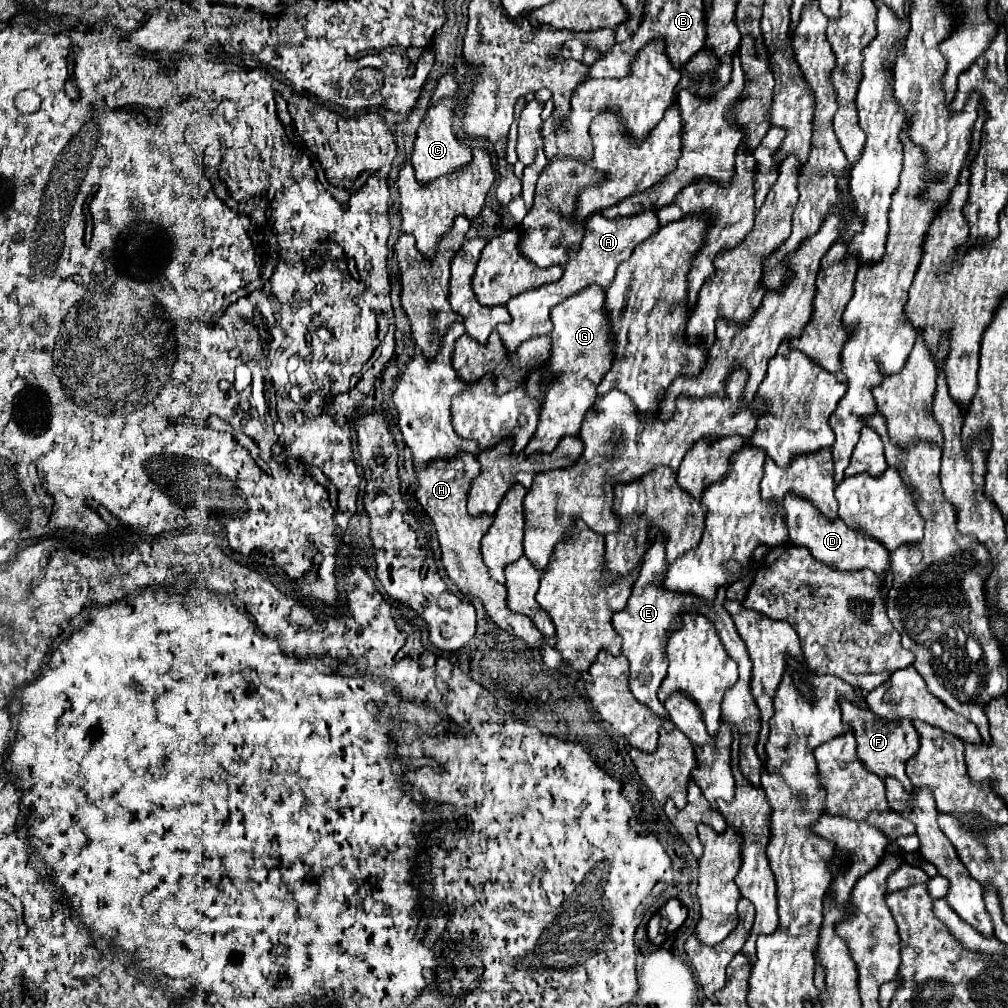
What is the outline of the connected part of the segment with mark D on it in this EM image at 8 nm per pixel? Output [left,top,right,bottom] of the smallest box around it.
[782,493,890,575]

